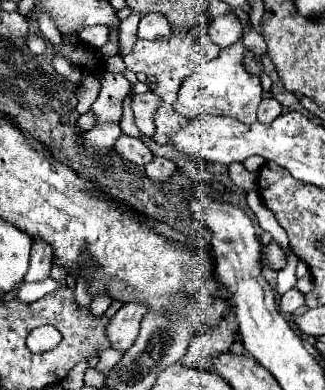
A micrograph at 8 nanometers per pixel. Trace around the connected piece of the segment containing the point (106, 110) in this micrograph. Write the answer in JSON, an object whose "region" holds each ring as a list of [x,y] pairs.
{"region":[[[106,73],[100,81],[102,89],[98,99],[92,103],[90,111],[94,113],[96,125],[104,123],[120,123],[122,119],[122,101],[130,93],[130,83],[120,73]]]}

